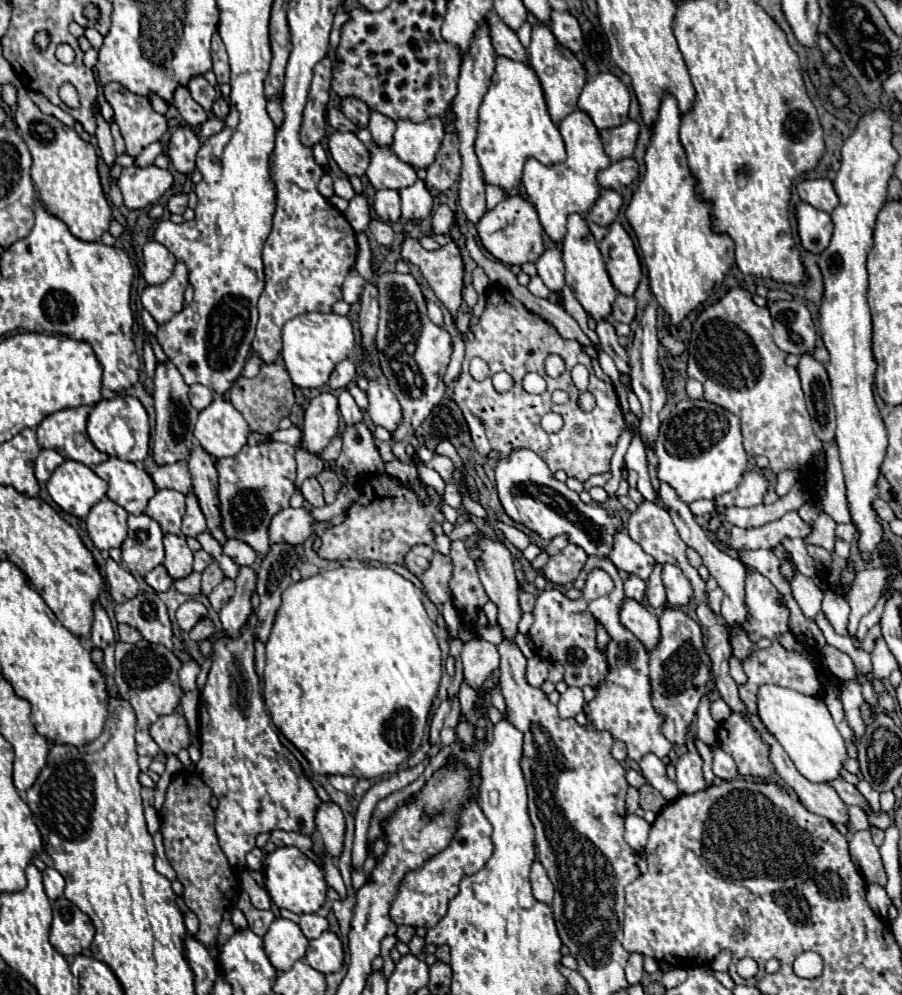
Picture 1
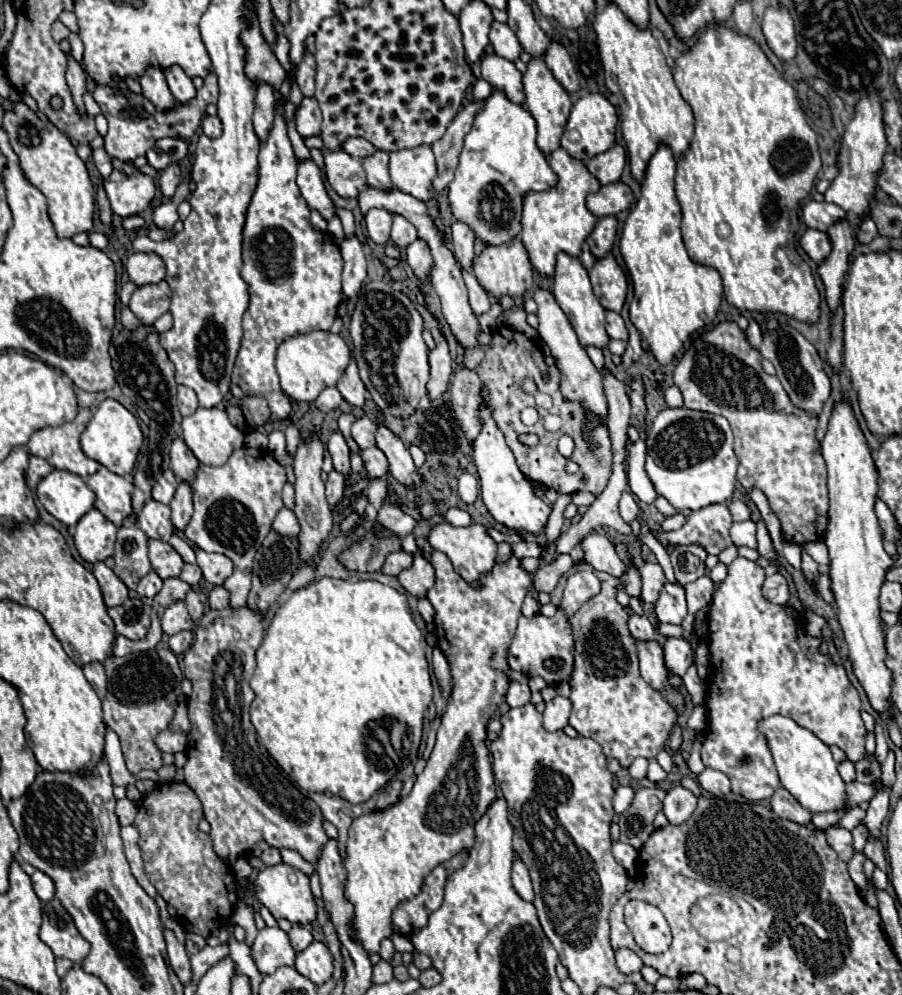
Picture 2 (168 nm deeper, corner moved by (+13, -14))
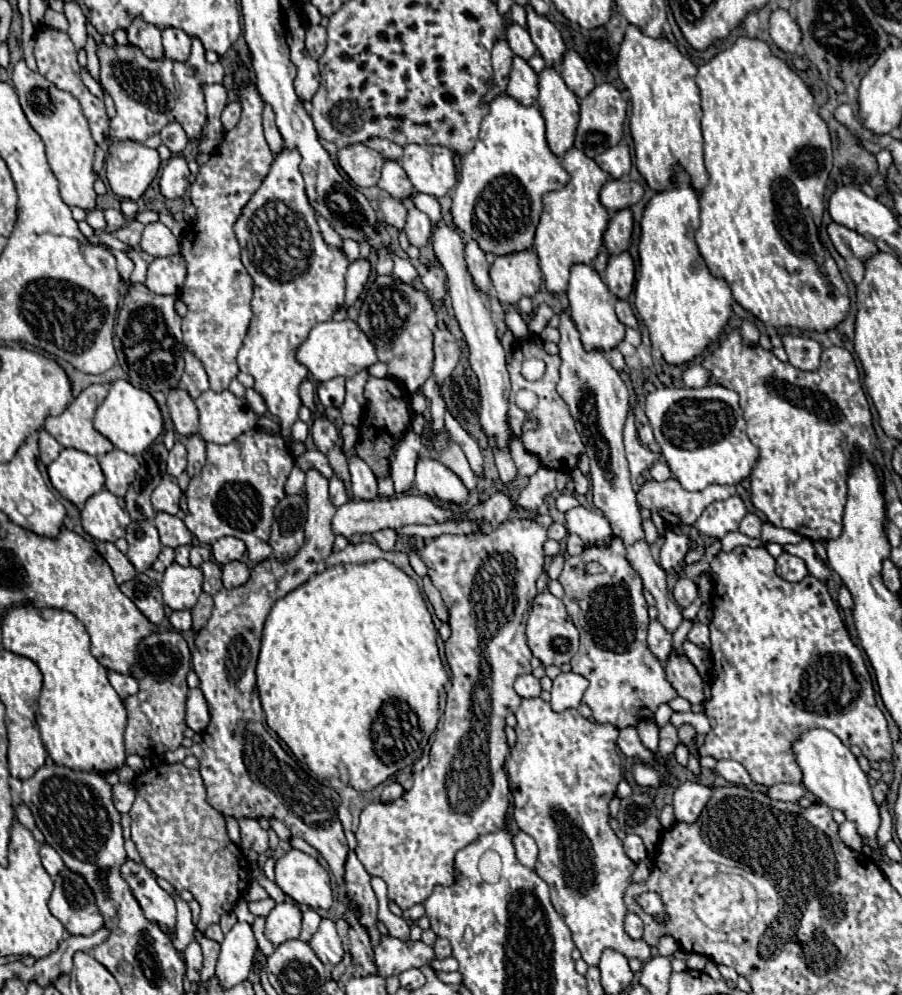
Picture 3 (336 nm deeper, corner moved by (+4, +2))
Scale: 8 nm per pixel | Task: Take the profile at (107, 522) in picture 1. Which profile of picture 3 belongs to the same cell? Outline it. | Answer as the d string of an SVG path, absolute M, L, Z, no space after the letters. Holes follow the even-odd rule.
M101 490L85 502L81 522L83 530L95 540L115 542L117 538L125 536L125 528L129 526L131 518L121 498L113 496L107 490Z

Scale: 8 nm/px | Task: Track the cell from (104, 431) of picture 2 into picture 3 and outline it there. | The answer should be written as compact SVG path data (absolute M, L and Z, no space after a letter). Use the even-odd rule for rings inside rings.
M115 380L105 402L95 412L95 430L111 440L115 448L127 454L141 454L163 432L163 418L157 402L145 390L131 386L127 380Z

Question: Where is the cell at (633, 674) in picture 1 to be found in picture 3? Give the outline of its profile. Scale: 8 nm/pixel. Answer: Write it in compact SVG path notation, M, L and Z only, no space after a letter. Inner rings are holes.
M619 538L607 548L589 546L579 556L569 556L559 582L565 590L563 604L581 634L581 646L571 658L571 668L575 674L589 680L583 704L591 708L595 722L607 722L617 728L637 726L641 720L653 718L661 704L677 698L677 692L665 680L663 664L647 648L649 616L643 584L627 564L625 548ZM587 562L599 562L605 570L587 576L583 574Z

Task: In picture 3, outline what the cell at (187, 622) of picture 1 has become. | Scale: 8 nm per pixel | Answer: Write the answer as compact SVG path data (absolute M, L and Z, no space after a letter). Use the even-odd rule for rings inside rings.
M173 562L165 570L161 582L163 602L175 612L191 610L197 602L197 596L201 594L201 582L203 582L203 574L199 572L199 568L193 566L179 568L179 564Z

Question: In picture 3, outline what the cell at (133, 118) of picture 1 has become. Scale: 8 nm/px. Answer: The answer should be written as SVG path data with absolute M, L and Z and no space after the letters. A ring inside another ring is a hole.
M105 44L97 50L101 62L101 86L115 100L117 116L111 120L109 134L113 140L135 140L145 142L149 136L159 134L159 130L169 122L179 122L189 138L199 138L203 134L207 114L203 100L203 82L221 84L223 66L207 64L205 50L191 52L191 58L185 64L175 64L173 60L147 60L143 52L135 46L115 46L107 48Z

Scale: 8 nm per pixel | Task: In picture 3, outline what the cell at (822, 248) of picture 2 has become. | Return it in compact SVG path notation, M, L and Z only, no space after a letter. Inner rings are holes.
M831 222L827 226L827 234L829 234L829 240L833 242L835 250L843 256L843 258L849 258L849 256L855 256L859 260L867 260L867 256L873 256L877 252L875 244L871 244L867 238L863 238L861 234L857 234L855 230L851 228L845 228L841 224L835 224Z

